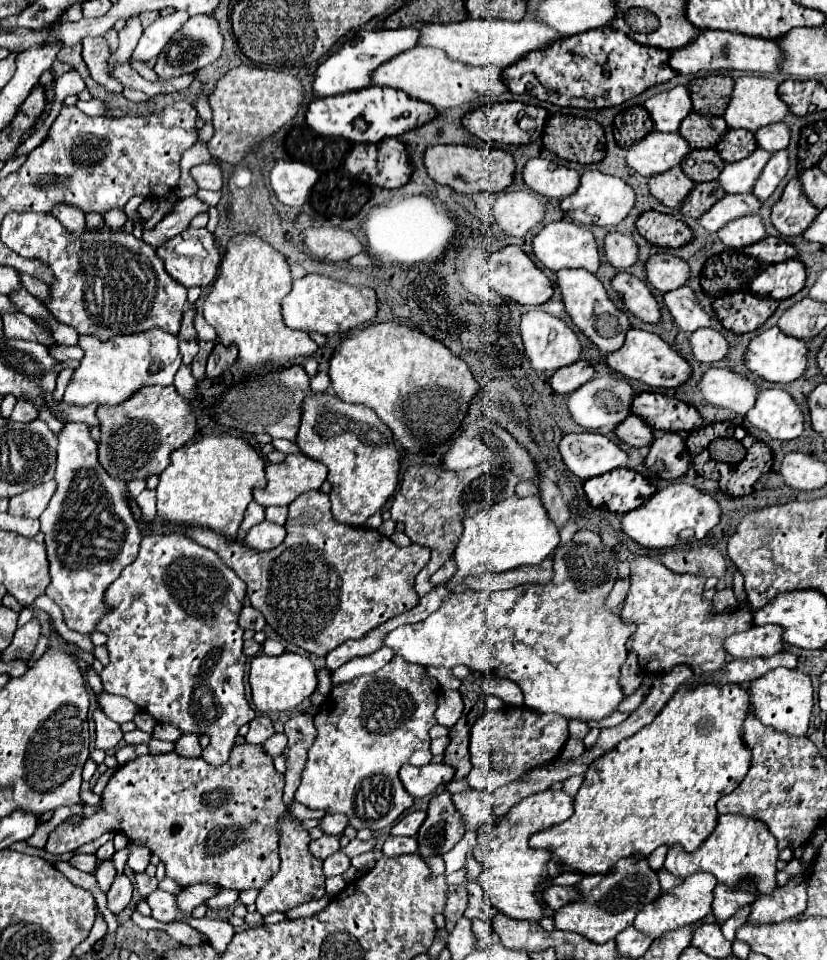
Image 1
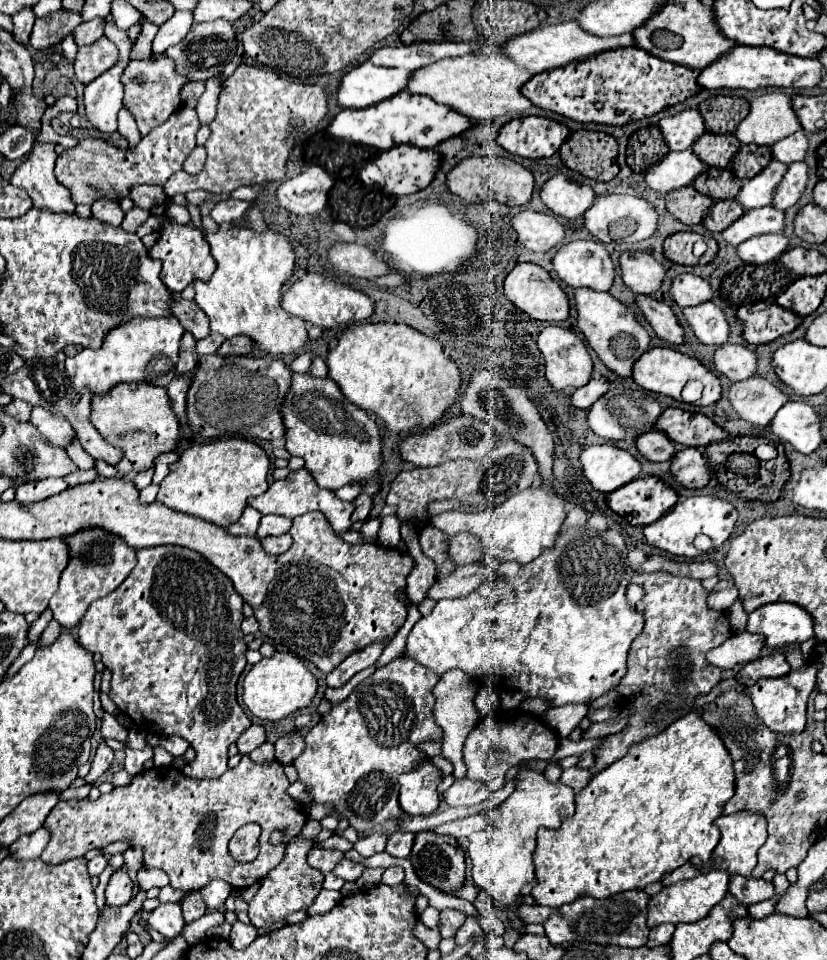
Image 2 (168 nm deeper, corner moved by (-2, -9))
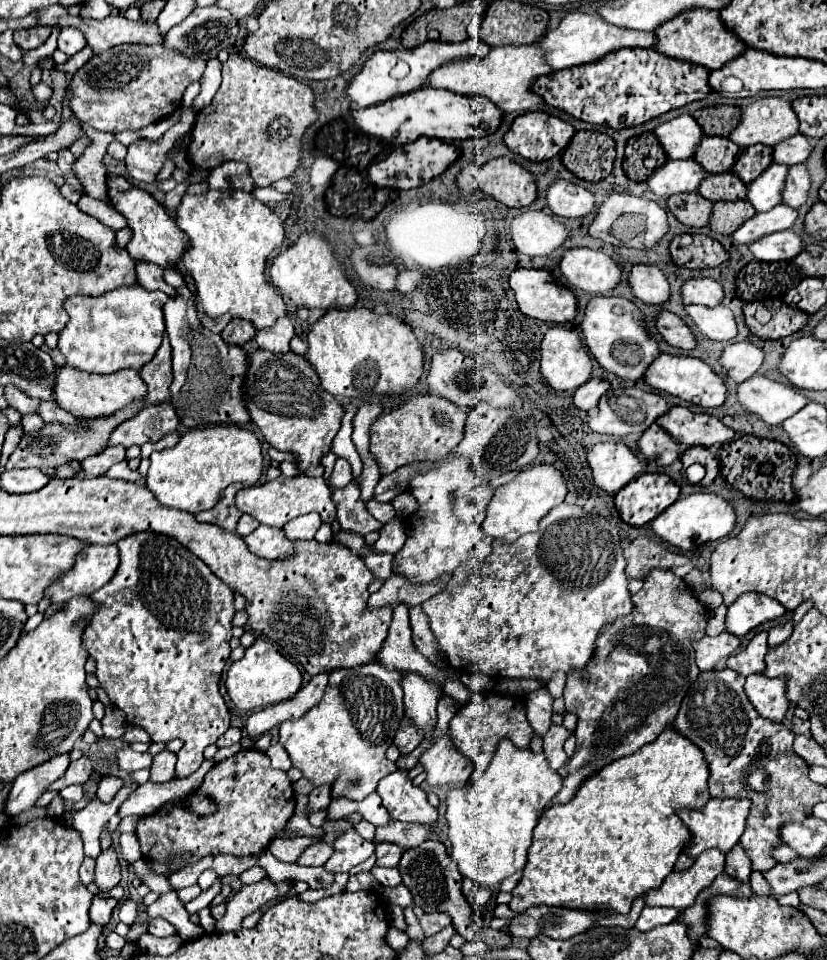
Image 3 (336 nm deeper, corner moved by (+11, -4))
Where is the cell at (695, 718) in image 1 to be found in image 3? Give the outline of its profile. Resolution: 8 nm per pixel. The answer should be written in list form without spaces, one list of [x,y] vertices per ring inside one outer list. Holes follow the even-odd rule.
[[[673,727],[643,745],[633,755],[615,759],[591,777],[587,777],[569,803],[551,805],[533,829],[533,843],[529,847],[523,877],[513,889],[509,907],[523,913],[531,905],[563,905],[571,909],[607,909],[627,915],[631,901],[655,889],[673,871],[673,865],[691,843],[691,833],[677,817],[679,809],[699,811],[709,801],[709,765],[703,751],[685,739]]]

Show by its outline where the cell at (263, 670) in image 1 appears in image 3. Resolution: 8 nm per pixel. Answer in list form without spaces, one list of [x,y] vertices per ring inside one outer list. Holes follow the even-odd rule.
[[[257,639],[245,653],[241,661],[235,661],[227,673],[227,693],[233,701],[233,705],[241,711],[253,711],[265,705],[275,705],[285,699],[291,699],[301,689],[301,671],[297,665],[287,661],[275,645],[269,641]]]

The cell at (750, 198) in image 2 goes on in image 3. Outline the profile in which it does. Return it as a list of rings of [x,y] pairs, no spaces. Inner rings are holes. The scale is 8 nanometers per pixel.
[[[771,163],[763,175],[759,175],[755,181],[747,185],[747,201],[757,211],[769,211],[771,207],[781,203],[781,191],[787,177],[787,169],[779,163]]]

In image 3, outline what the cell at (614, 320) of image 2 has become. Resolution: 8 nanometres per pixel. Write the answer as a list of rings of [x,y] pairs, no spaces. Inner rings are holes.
[[[591,297],[585,305],[581,333],[589,353],[597,359],[597,363],[621,379],[641,379],[651,359],[659,353],[657,341],[645,331],[641,311],[625,297]]]

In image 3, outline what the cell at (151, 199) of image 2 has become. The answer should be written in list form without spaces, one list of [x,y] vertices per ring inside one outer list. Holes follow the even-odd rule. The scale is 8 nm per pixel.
[[[39,83],[37,87],[33,87],[33,95],[35,95],[35,99],[39,101],[39,103],[49,103],[49,99],[51,99],[51,95],[53,95],[53,89],[51,87],[47,87],[45,83]]]

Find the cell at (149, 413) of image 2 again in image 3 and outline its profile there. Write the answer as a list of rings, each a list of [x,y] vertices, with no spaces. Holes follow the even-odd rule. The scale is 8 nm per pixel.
[[[59,367],[57,375],[57,385],[55,385],[55,401],[59,403],[61,409],[69,411],[77,419],[99,419],[99,417],[111,417],[123,407],[143,401],[147,397],[147,385],[141,379],[139,371],[123,369],[111,375],[93,375],[93,373],[83,373],[73,367]]]

